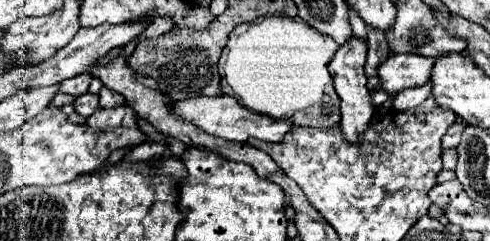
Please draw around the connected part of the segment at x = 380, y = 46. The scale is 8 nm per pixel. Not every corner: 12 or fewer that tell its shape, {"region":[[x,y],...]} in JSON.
{"region":[[368,29],[368,89],[378,89],[376,69],[390,55],[384,33]]}

